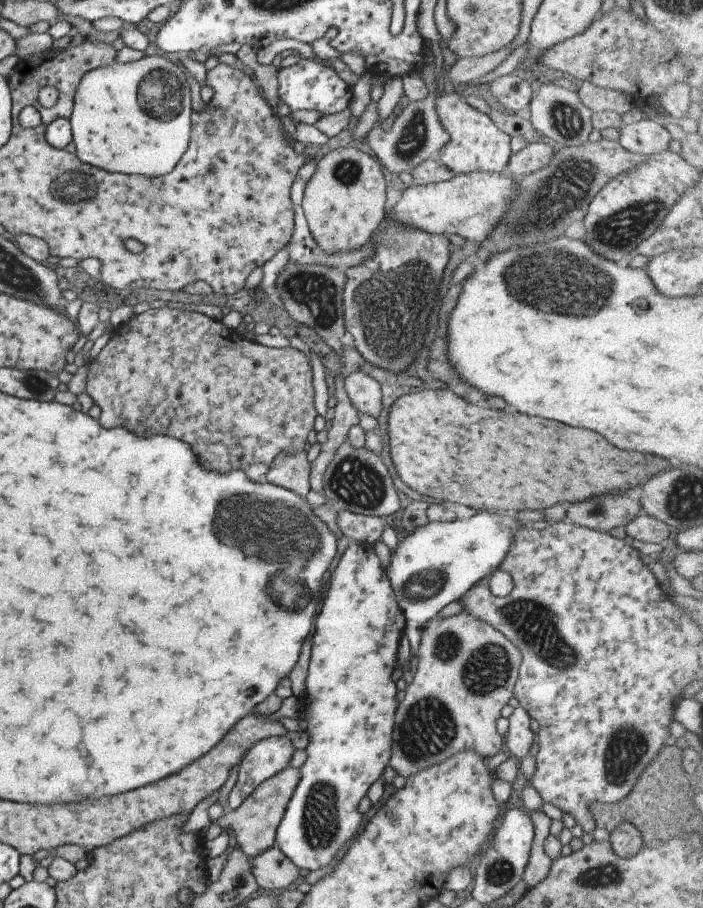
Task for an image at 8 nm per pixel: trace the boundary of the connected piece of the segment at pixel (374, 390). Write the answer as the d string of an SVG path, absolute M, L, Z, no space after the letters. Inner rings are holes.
M351 372L344 378L345 394L356 412L377 419L381 410L379 384L363 372Z

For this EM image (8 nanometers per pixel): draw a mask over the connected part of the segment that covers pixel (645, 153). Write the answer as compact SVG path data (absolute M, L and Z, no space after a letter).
M640 115L633 123L619 128L617 142L627 151L647 158L667 149L670 139L662 121L653 121Z

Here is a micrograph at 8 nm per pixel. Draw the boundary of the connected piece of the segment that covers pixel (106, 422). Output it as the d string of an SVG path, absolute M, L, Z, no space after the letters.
M153 308L147 309L141 314L133 316L125 324L119 324L117 328L111 329L112 336L93 362L89 363L87 368L87 382L85 391L101 409L101 414L97 422L103 428L113 428L113 426L123 426L129 432L135 432L135 436L154 436L166 435L185 442L191 452L199 458L199 464L207 470L213 472L227 472L227 470L243 470L247 474L247 480L251 482L262 482L273 458L279 454L295 454L308 447L307 434L313 427L316 411L313 404L313 386L311 380L310 365L307 358L299 350L291 347L286 348L267 348L254 341L243 338L235 330L227 329L220 321L207 318L203 314L193 312L193 310L184 310L181 308Z

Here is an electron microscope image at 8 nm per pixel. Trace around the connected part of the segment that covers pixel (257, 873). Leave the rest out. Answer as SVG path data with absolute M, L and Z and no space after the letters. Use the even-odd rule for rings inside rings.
M277 846L263 850L251 858L248 865L255 882L263 890L281 890L292 886L293 880L301 874L301 870Z

